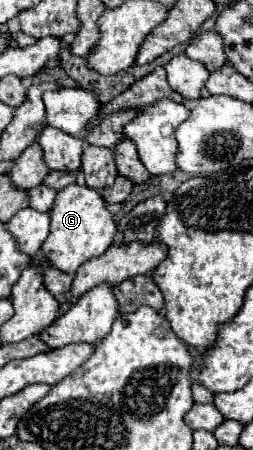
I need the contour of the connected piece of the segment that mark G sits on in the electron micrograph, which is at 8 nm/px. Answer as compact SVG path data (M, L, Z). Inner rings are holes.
M72 183L64 189L58 189L54 203L48 209L48 215L50 215L50 233L42 243L40 251L50 261L52 267L62 269L68 275L74 275L84 261L100 257L100 253L104 253L114 241L116 223L106 209L106 201L100 197L98 191L90 187L80 187Z

